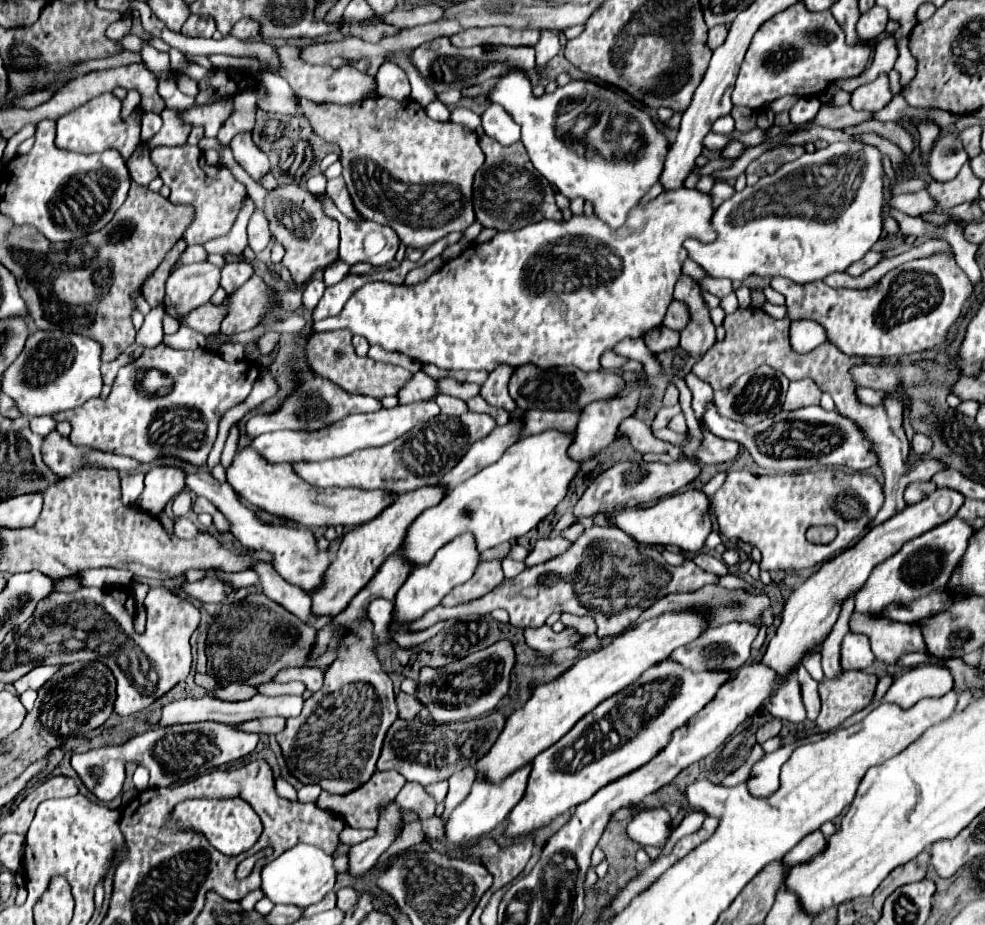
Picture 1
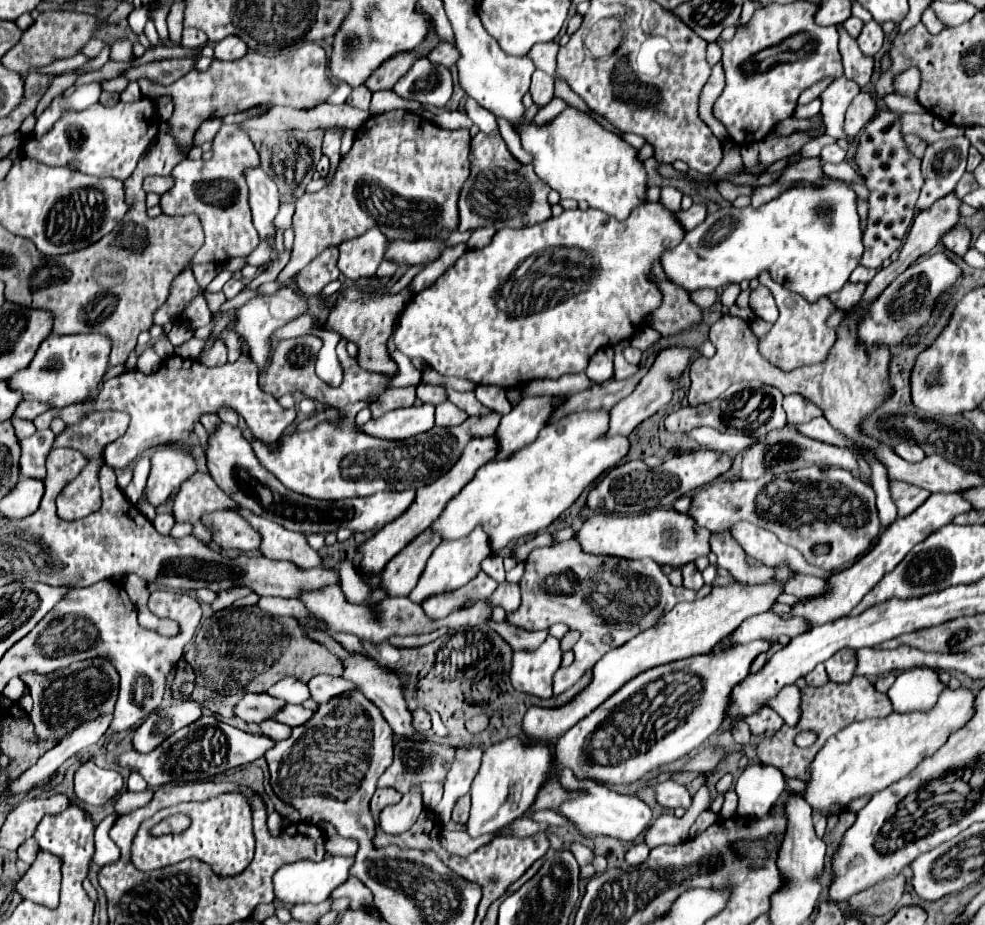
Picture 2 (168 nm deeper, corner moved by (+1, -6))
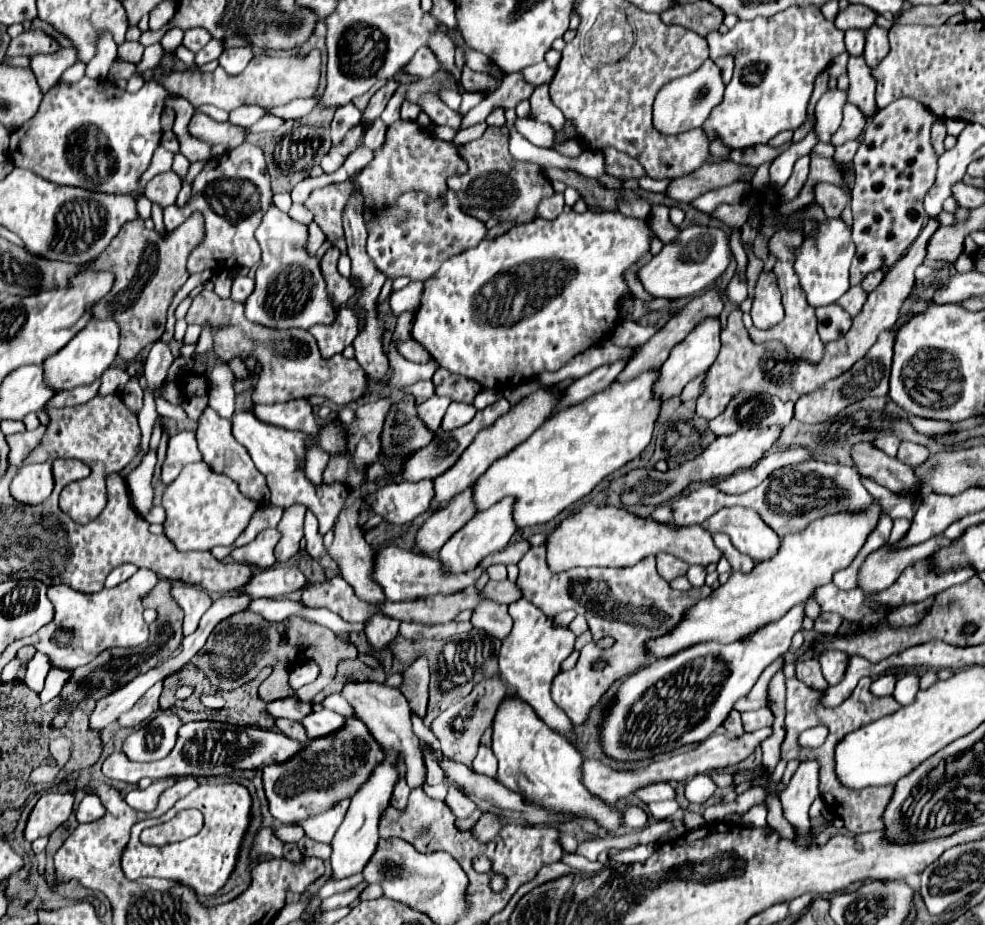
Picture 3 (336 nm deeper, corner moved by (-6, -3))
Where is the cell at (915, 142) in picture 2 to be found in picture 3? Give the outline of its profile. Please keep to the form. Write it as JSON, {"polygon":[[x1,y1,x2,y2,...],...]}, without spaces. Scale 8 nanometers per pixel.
{"polygon":[[937,120,931,128,931,142,937,150,937,154,943,154,945,152,945,146,943,146,943,140,947,136,947,128,945,128,945,122,943,120]]}

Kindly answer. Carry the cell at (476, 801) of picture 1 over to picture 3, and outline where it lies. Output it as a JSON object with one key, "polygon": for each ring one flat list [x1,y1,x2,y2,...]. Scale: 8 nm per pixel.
{"polygon":[[517,696,503,698,497,708,491,750,499,762,499,782,509,790,521,792,519,776,525,776,533,784,537,792,535,800,541,802,541,806,549,806,551,810,565,810,567,814,581,814,587,824,593,824,595,830,605,832,617,830,619,824,627,824,629,828,643,828,647,824,647,814,641,808,629,806,625,812,619,812,597,800,597,796,589,794,585,786,581,786,581,754,573,744,549,730,537,718,537,714,533,714,533,708]]}

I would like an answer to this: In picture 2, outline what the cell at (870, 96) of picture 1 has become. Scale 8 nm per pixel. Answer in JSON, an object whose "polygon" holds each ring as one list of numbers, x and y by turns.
{"polygon":[[860,91,846,111,844,131,848,135,858,135,874,115,876,115,876,97,868,91]]}

